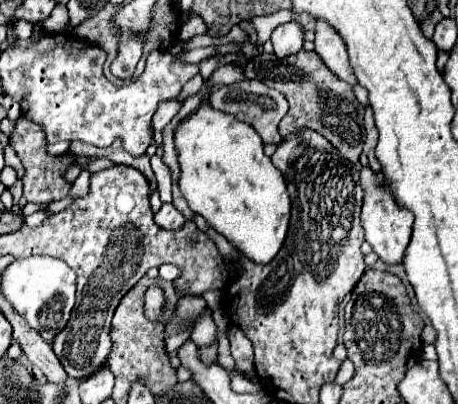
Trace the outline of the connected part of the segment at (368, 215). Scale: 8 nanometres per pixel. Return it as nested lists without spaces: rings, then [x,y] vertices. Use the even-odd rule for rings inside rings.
[[[370,168],[360,170],[360,182],[364,186],[364,206],[362,206],[362,226],[366,232],[366,242],[372,246],[372,250],[378,254],[382,262],[400,264],[404,258],[404,252],[410,244],[410,232],[412,232],[412,214],[408,210],[402,210],[396,206],[392,194],[384,186],[382,174],[372,172]]]

